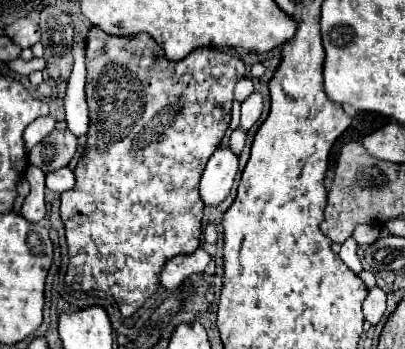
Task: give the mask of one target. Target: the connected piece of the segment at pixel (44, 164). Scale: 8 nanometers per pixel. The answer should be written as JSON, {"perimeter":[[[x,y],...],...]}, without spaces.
{"perimeter":[[[54,130],[30,152],[30,164],[38,166],[44,174],[68,166],[78,146],[78,138],[70,130]]]}

